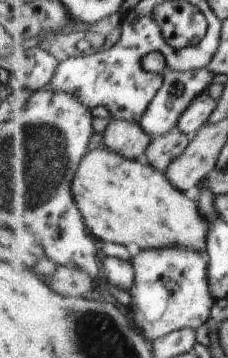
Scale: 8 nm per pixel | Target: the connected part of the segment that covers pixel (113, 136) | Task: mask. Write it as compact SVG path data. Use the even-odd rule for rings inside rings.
M110 118L102 144L127 156L139 158L151 144L152 136L137 122Z

